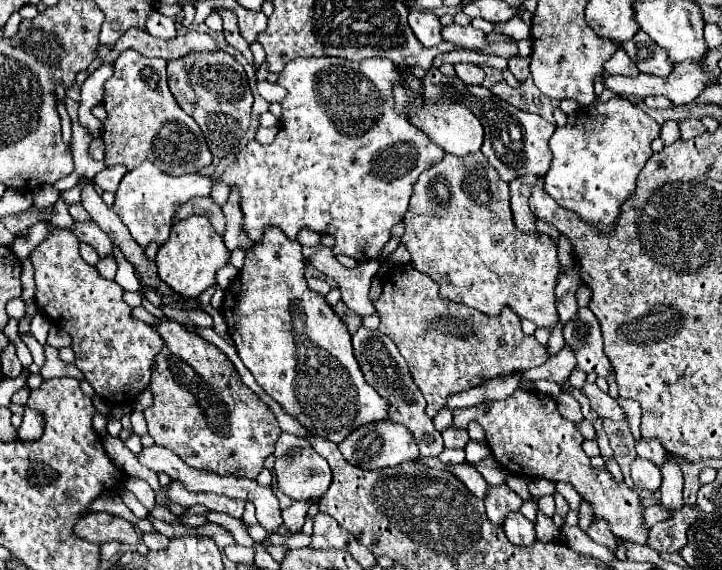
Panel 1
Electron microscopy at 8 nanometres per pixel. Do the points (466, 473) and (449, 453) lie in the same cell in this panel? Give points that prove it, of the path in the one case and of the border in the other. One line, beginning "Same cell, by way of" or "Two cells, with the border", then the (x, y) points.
Two cells, with the border (446, 463), (457, 464), (464, 463), (465, 461)

